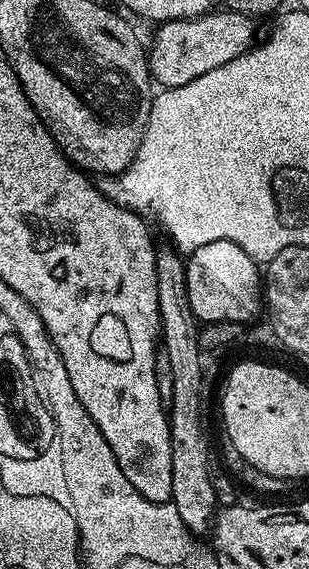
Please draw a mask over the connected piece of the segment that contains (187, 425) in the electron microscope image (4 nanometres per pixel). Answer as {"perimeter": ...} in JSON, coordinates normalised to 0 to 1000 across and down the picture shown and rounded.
{"perimeter":[[[524,436],[502,441],[502,525],[515,534],[515,569],[521,575],[521,615],[547,626],[547,654],[560,661],[560,703],[547,708],[547,740],[553,743],[553,800],[560,822],[553,824],[553,879],[573,893],[573,907],[634,942],[686,930],[702,902],[686,845],[676,844],[670,814],[670,770],[657,764],[663,731],[650,724],[647,680],[654,657],[663,649],[660,617],[644,613],[647,568],[631,555],[631,538],[618,531],[618,517],[605,511],[605,475],[592,469],[595,448],[563,436]]]}

